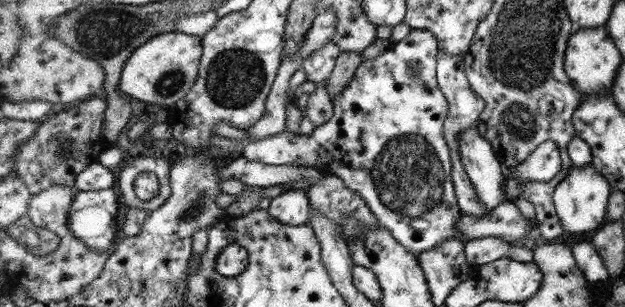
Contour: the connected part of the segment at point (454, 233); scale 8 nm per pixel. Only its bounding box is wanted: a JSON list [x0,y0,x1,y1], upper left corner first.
[241,28,465,257]

